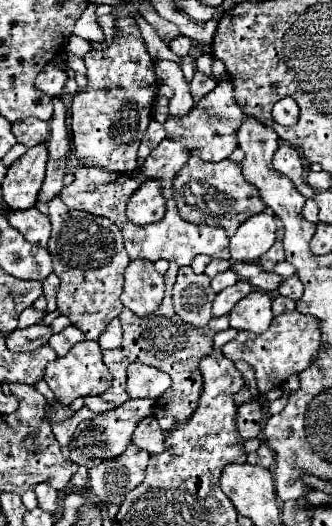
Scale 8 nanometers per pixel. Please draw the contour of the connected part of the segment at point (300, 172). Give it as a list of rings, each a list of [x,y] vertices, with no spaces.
[[[280,145],[278,151],[274,153],[272,165],[276,171],[280,171],[282,175],[286,175],[288,179],[294,181],[294,185],[298,187],[298,191],[304,197],[312,197],[312,189],[304,183],[304,161],[298,155],[298,151],[290,145]]]

